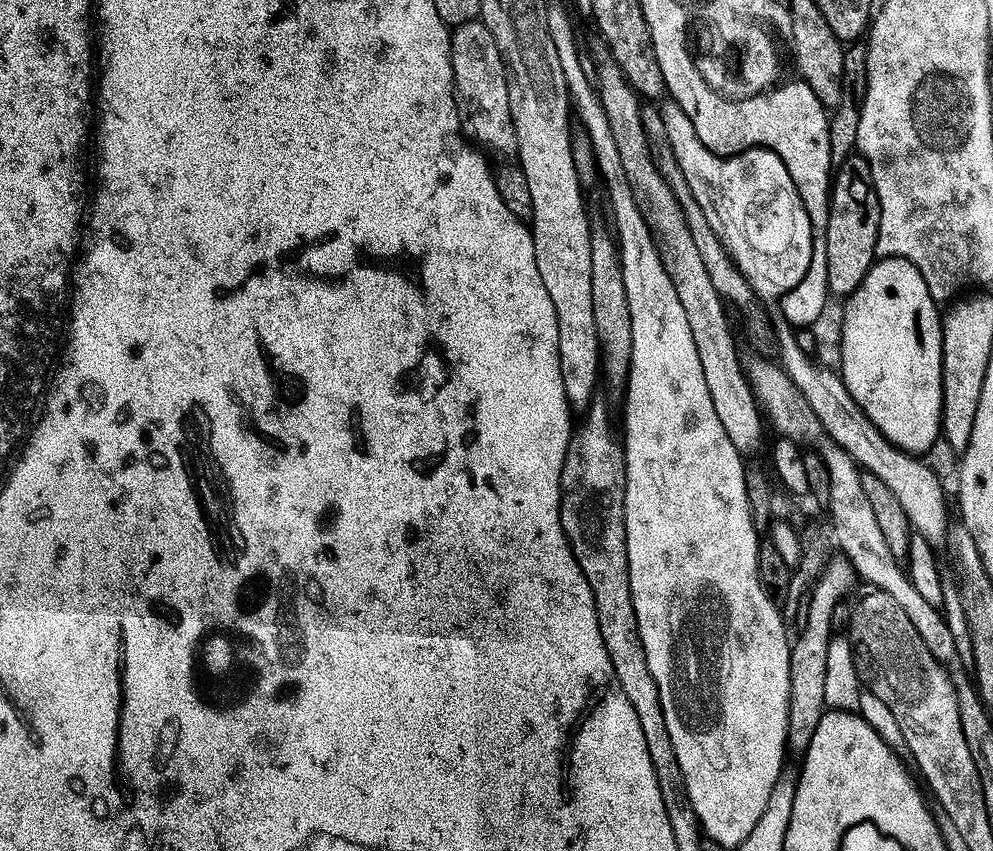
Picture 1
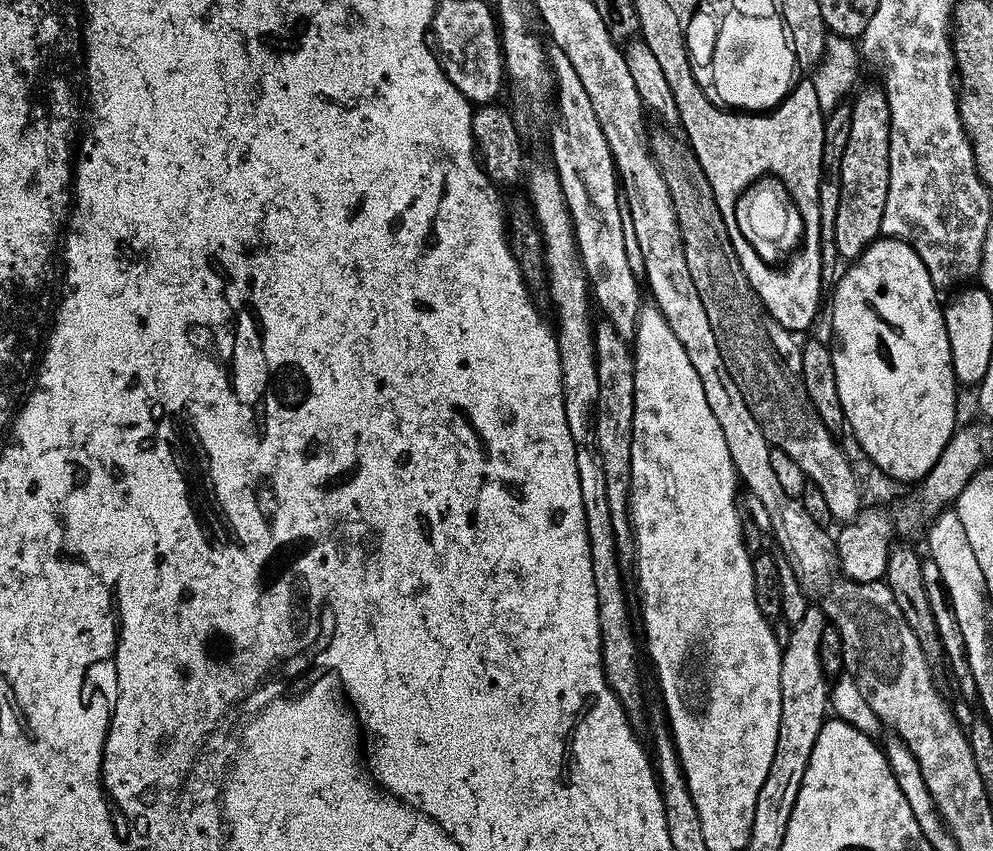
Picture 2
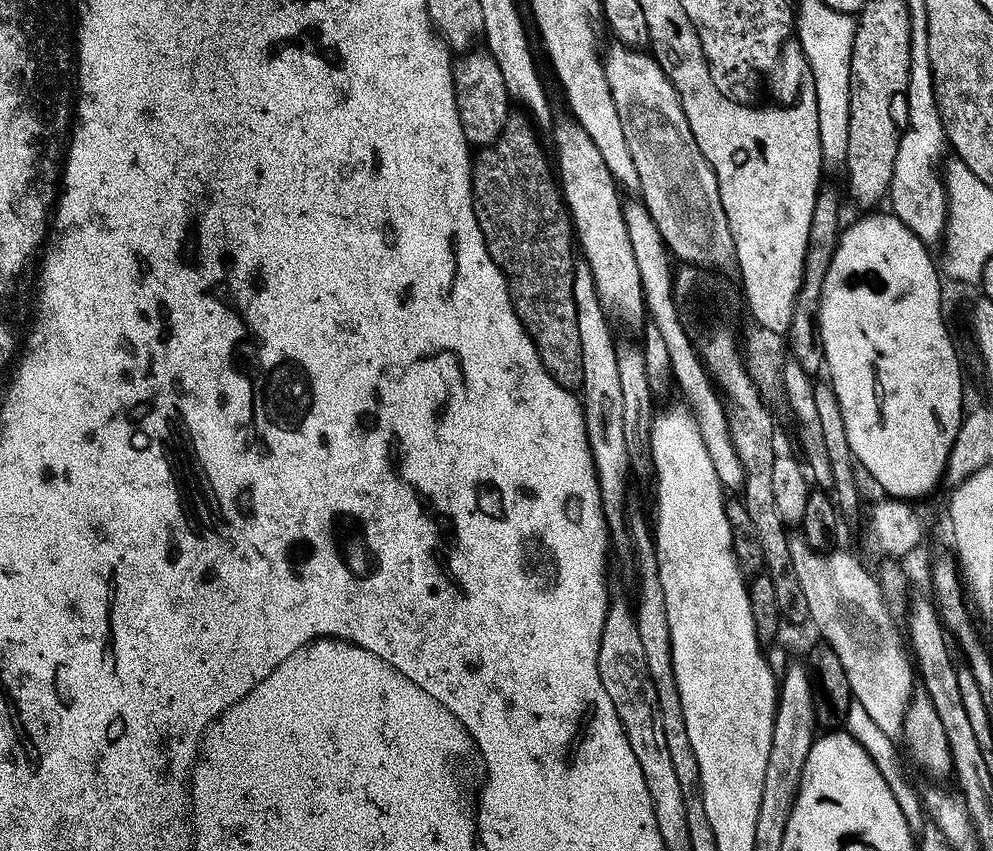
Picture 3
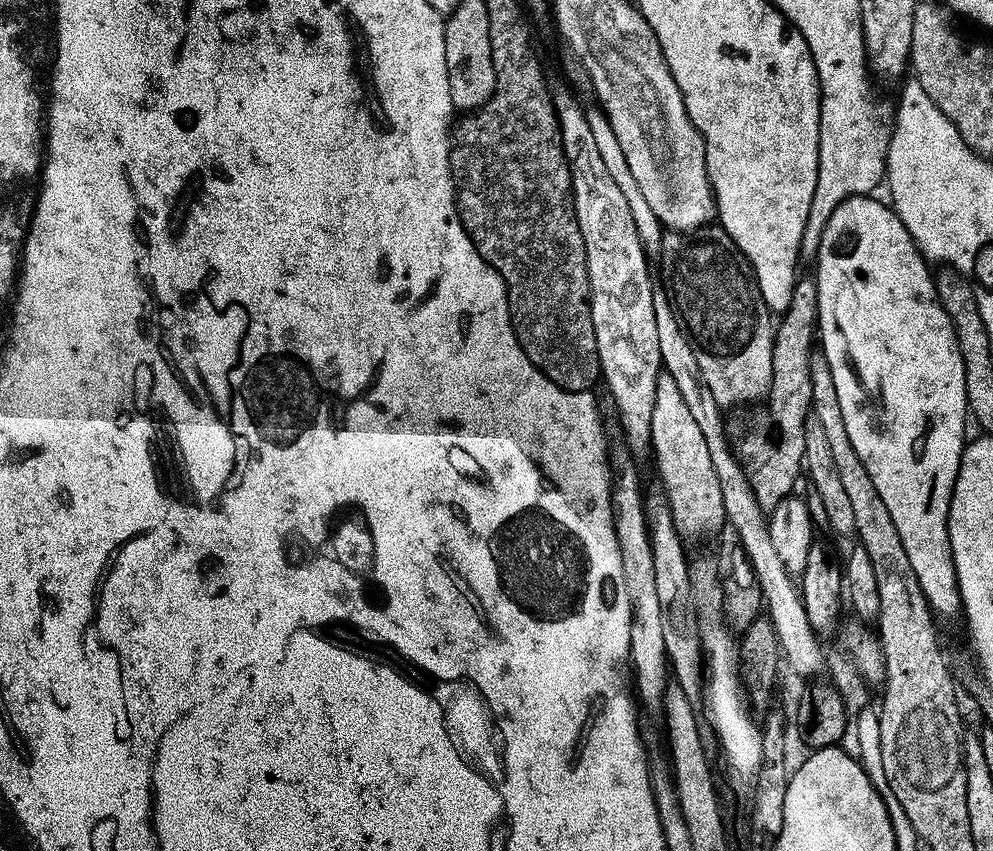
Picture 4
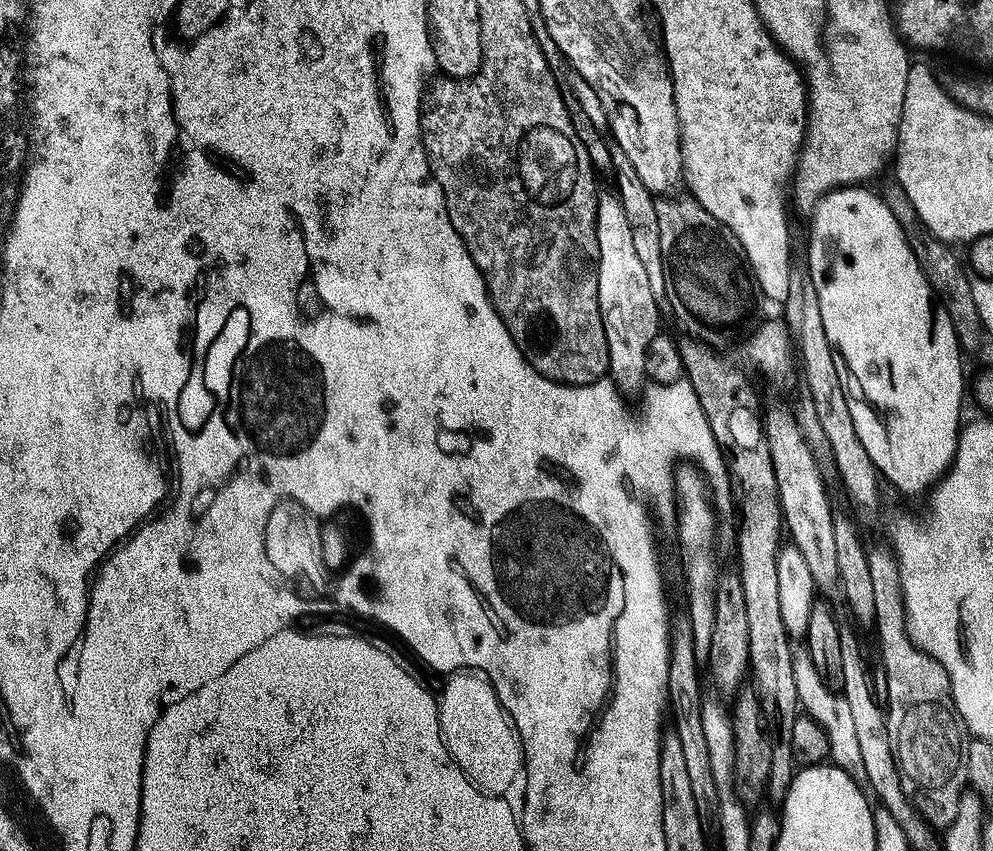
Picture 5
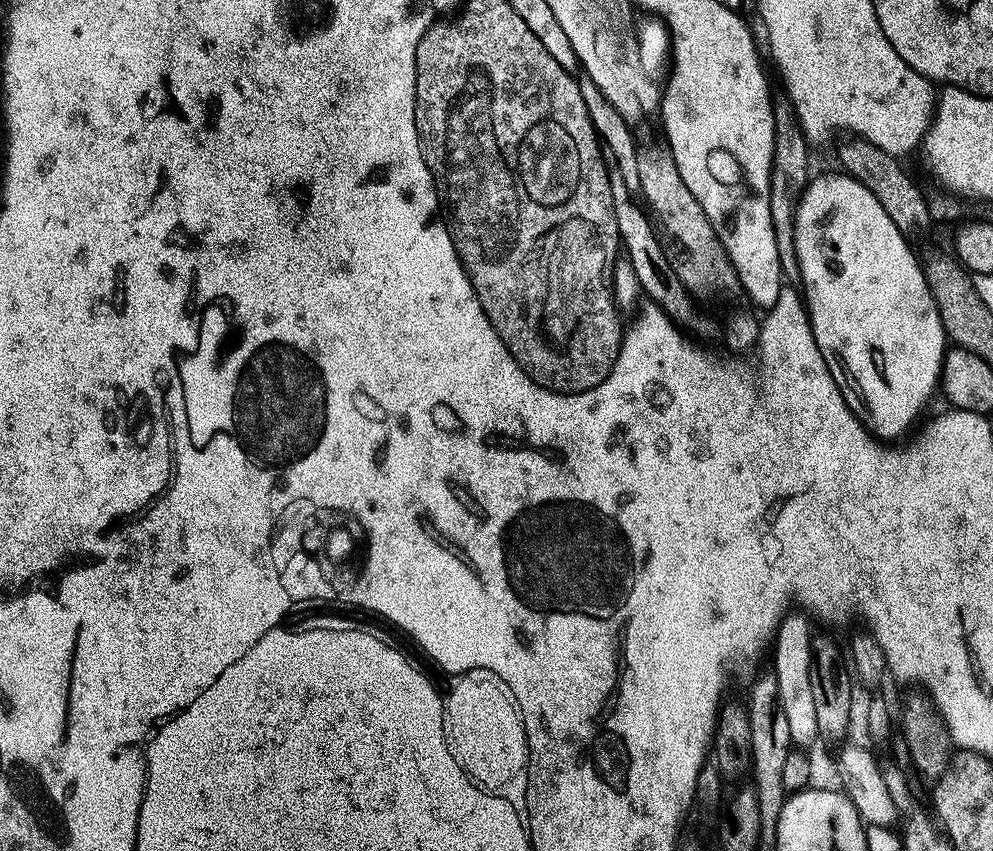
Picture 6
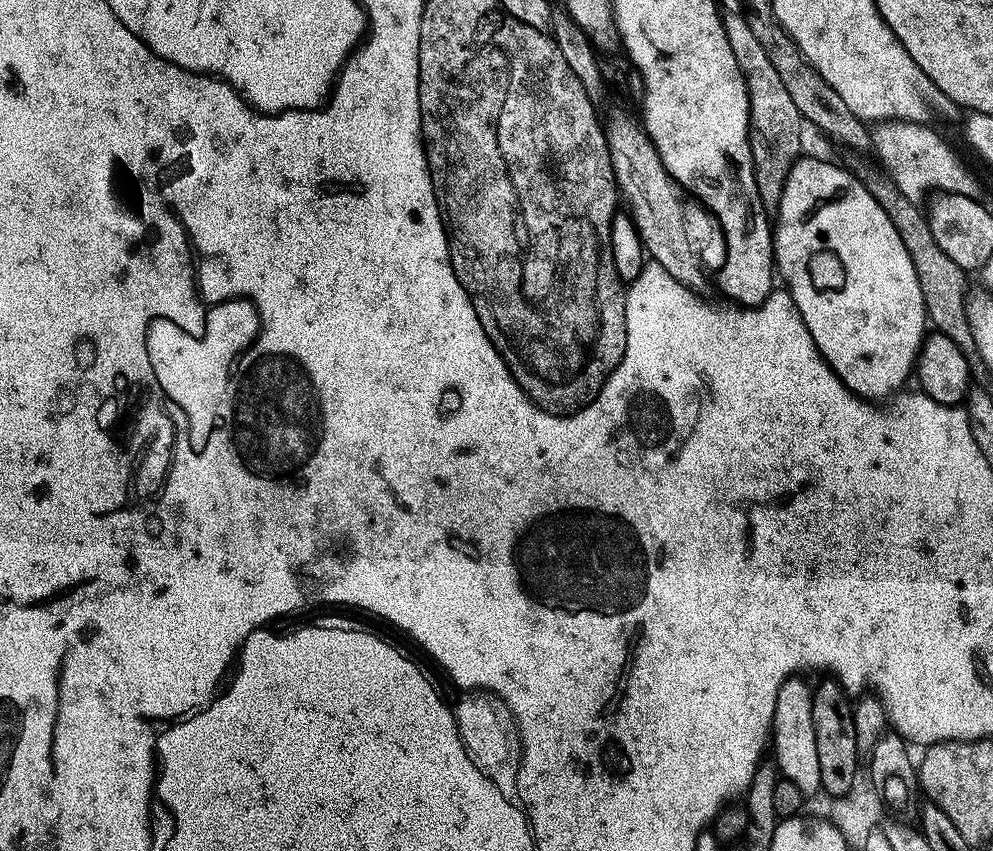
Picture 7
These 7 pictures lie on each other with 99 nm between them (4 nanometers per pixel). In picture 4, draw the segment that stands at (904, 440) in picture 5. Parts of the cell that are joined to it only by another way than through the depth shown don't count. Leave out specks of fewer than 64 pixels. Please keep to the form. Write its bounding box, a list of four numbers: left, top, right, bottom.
[814,195,970,621]

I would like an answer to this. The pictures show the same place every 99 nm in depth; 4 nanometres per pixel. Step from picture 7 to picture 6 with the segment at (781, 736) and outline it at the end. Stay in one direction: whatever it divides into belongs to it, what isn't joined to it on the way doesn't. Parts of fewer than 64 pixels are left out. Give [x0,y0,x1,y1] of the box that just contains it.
[771,614,820,750]

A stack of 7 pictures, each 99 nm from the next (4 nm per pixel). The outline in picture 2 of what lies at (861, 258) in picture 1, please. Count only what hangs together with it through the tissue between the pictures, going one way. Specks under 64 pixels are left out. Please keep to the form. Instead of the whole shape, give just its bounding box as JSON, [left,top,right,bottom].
[834,89,890,262]

